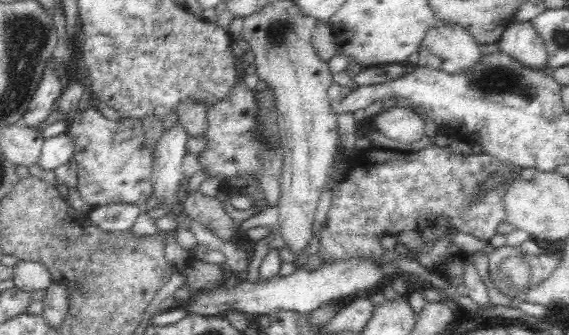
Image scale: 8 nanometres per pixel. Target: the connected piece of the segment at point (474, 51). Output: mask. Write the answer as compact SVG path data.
M438 20L424 35L418 65L455 74L472 67L481 55L479 43L466 29Z

